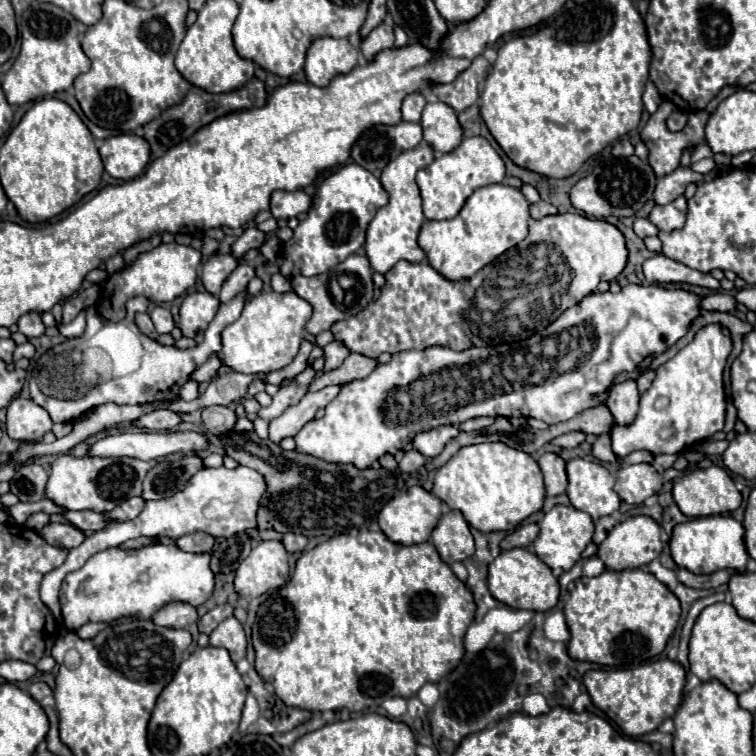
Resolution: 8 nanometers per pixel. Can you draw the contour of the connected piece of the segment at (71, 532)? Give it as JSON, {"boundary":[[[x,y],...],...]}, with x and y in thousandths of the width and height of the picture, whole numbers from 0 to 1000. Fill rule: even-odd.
{"boundary":[[[66,690],[66,693],[61,693],[61,696],[53,701],[53,709],[56,709],[63,720],[79,722],[79,725],[87,725],[87,728],[108,720],[111,712],[114,712],[108,701],[103,701],[103,698],[93,696],[93,693],[82,693],[82,690]]]}

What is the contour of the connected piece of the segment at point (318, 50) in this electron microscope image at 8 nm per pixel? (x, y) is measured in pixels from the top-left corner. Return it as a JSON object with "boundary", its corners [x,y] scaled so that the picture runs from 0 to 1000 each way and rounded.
{"boundary":[[[421,50],[405,69],[402,95],[410,111],[431,114],[442,101],[460,98],[474,85],[474,63],[460,50]]]}

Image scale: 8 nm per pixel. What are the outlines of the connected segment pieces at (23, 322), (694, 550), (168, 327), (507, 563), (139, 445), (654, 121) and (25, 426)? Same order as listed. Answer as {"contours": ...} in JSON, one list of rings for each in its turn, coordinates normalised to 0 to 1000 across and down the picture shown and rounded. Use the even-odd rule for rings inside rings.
{"contours":[[[[40,413],[40,415],[32,415],[26,423],[24,423],[24,437],[37,444],[37,447],[50,447],[58,442],[61,431],[56,429],[53,423],[53,415],[48,413]]],[[[931,683],[915,685],[905,693],[892,696],[886,714],[889,738],[897,751],[907,751],[918,759],[942,759],[947,754],[974,754],[987,757],[989,730],[984,722],[984,696],[968,683]]],[[[206,405],[206,407],[198,413],[198,421],[201,421],[201,426],[204,426],[209,442],[228,439],[228,434],[230,434],[230,423],[228,423],[225,410],[220,410],[220,407],[214,407],[214,405]]],[[[677,725],[661,730],[656,741],[651,741],[646,751],[646,778],[653,791],[667,796],[680,807],[706,807],[706,810],[725,810],[738,796],[738,767],[730,754],[704,730],[696,725]]],[[[169,571],[127,582],[127,587],[119,590],[116,603],[169,603],[183,608],[204,608],[235,598],[246,601],[272,595],[272,582],[272,574],[259,571]]],[[[876,135],[870,148],[860,153],[860,159],[847,175],[847,183],[857,196],[857,214],[865,222],[868,233],[878,233],[899,220],[902,201],[921,185],[918,175],[931,175],[934,156],[939,153],[934,146],[915,148],[899,175],[884,175],[878,156],[886,151],[889,143],[892,140],[886,135]]],[[[19,526],[11,537],[11,577],[19,582],[50,585],[69,566],[66,548],[34,526]]]]}

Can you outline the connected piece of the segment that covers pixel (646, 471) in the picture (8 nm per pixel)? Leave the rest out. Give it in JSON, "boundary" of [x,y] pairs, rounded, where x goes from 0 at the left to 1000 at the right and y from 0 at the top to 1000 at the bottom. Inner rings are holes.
{"boundary":[[[833,614],[817,622],[812,648],[831,667],[849,667],[854,659],[876,648],[878,632],[862,614]]]}

